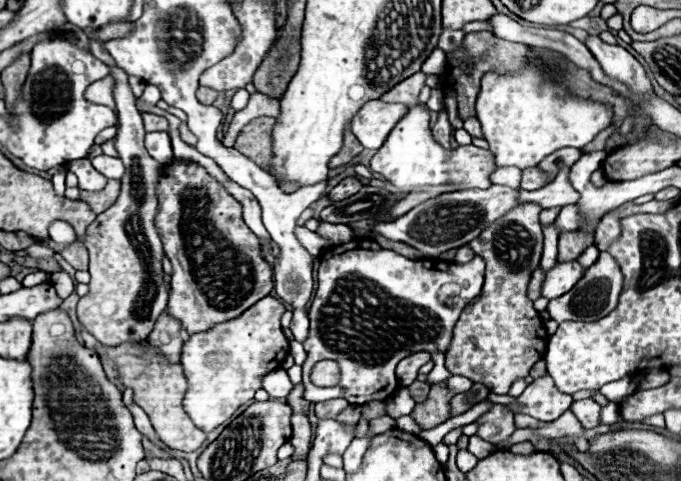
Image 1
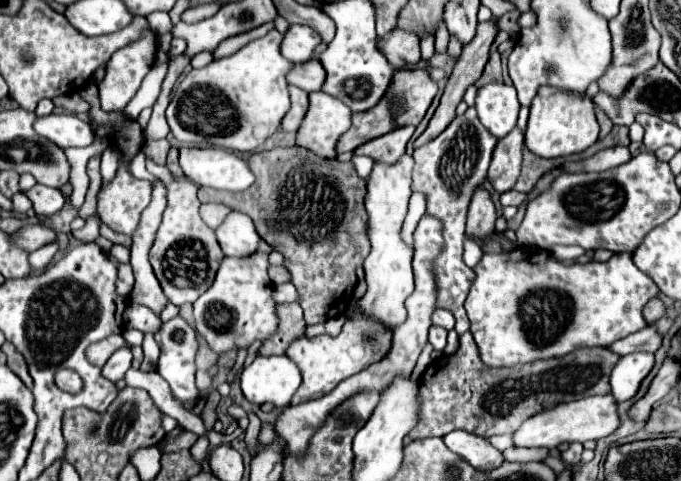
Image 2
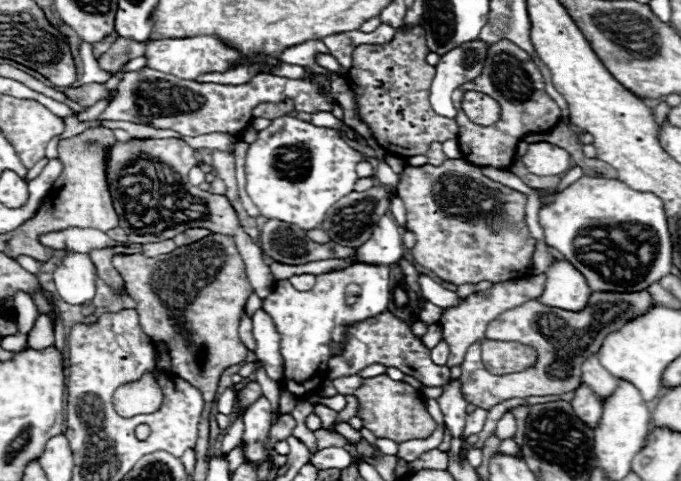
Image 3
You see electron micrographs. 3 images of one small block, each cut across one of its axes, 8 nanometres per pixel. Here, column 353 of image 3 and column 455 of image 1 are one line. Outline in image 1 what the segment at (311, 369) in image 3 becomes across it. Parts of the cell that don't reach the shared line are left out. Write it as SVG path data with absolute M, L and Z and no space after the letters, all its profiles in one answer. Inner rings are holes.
M352 240L348 244L340 244L340 246L332 246L330 250L326 250L322 254L322 260L320 260L320 266L318 266L318 288L316 288L316 294L314 294L314 300L312 300L312 306L308 310L308 318L310 318L310 334L308 334L308 340L304 342L304 348L308 352L308 358L302 366L302 382L306 386L306 392L304 392L304 398L310 400L310 402L326 402L326 400L334 400L334 398L344 398L348 400L350 404L368 404L372 400L386 400L390 398L396 390L398 390L398 380L396 380L396 364L410 356L410 354L416 354L416 352L428 352L428 354L434 354L434 352L446 352L450 342L452 342L452 330L454 330L454 324L458 322L458 316L462 314L462 310L480 294L482 290L482 284L484 284L484 262L482 258L474 256L470 262L458 266L458 264L450 264L450 262L436 262L436 260L410 260L406 256L400 256L392 250L384 250L380 248L378 244L374 244L374 240ZM320 360L336 360L340 364L340 370L342 370L342 380L338 386L334 388L318 388L310 382L310 372L314 368L316 362Z

